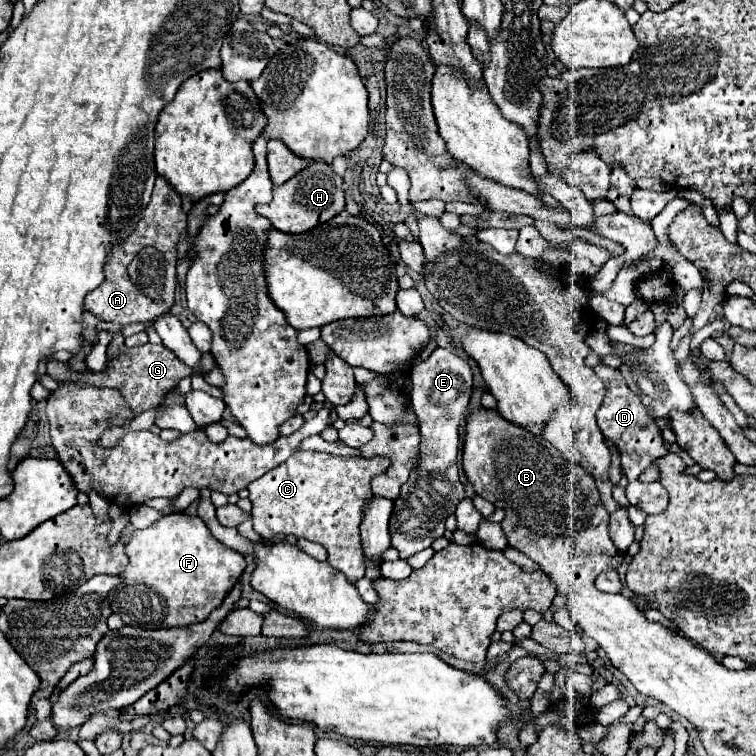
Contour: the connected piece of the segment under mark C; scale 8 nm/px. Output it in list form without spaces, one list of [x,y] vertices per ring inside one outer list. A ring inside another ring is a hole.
[[[297,450],[289,456],[283,464],[275,466],[259,480],[249,484],[249,500],[253,502],[253,528],[263,538],[273,538],[277,534],[295,534],[297,538],[305,538],[311,542],[321,544],[329,554],[329,564],[341,570],[347,580],[355,582],[365,576],[363,564],[363,550],[359,538],[359,524],[363,516],[363,504],[371,498],[371,480],[389,468],[387,456],[375,458],[341,458],[327,452],[311,452],[311,450]]]

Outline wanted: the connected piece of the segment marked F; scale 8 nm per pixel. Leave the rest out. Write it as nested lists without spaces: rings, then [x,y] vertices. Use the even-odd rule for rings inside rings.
[[[167,514],[155,526],[149,526],[145,530],[135,530],[125,550],[129,556],[129,566],[123,572],[123,582],[109,594],[109,604],[113,612],[123,618],[125,624],[137,628],[139,626],[181,628],[195,622],[203,622],[217,606],[223,604],[227,592],[239,582],[247,566],[243,554],[217,542],[199,516],[187,516],[187,514]]]

